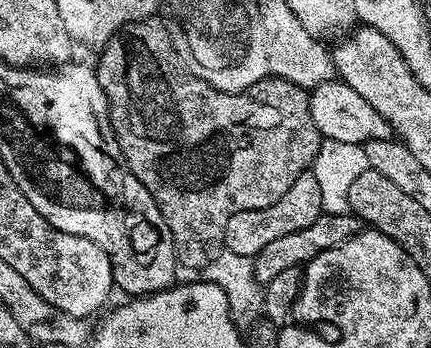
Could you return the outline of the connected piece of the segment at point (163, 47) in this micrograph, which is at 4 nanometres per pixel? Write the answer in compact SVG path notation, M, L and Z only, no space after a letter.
M145 19L124 25L105 43L100 55L100 62L95 62L94 68L98 75L98 83L108 100L108 114L112 120L112 130L116 132L116 141L120 145L124 161L138 179L138 183L142 183L142 187L146 187L146 191L150 191L150 195L158 203L158 207L166 219L166 227L170 227L170 235L176 245L176 260L183 268L185 265L186 268L196 269L196 271L205 269L224 248L224 232L226 223L230 223L230 215L238 215L238 211L254 211L258 207L270 207L270 203L278 203L278 199L282 199L282 195L286 195L290 183L294 183L294 179L298 179L298 175L306 172L318 155L322 138L310 115L309 90L282 77L270 77L266 81L254 83L241 93L218 91L214 87L210 87L210 83L196 77L180 64L180 59L174 51L168 34L168 26L163 20Z

